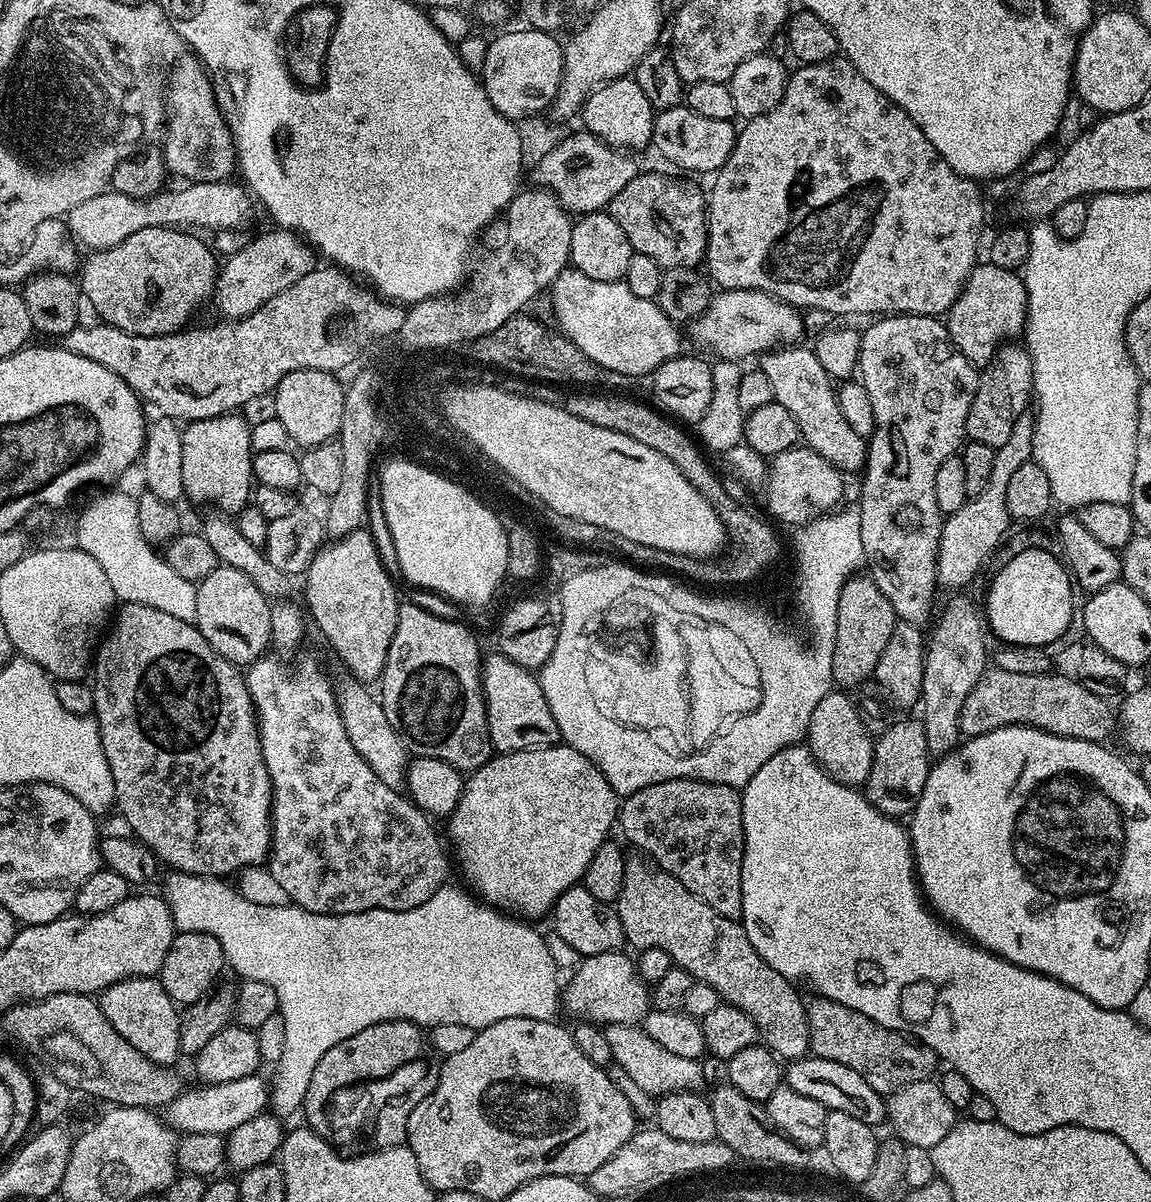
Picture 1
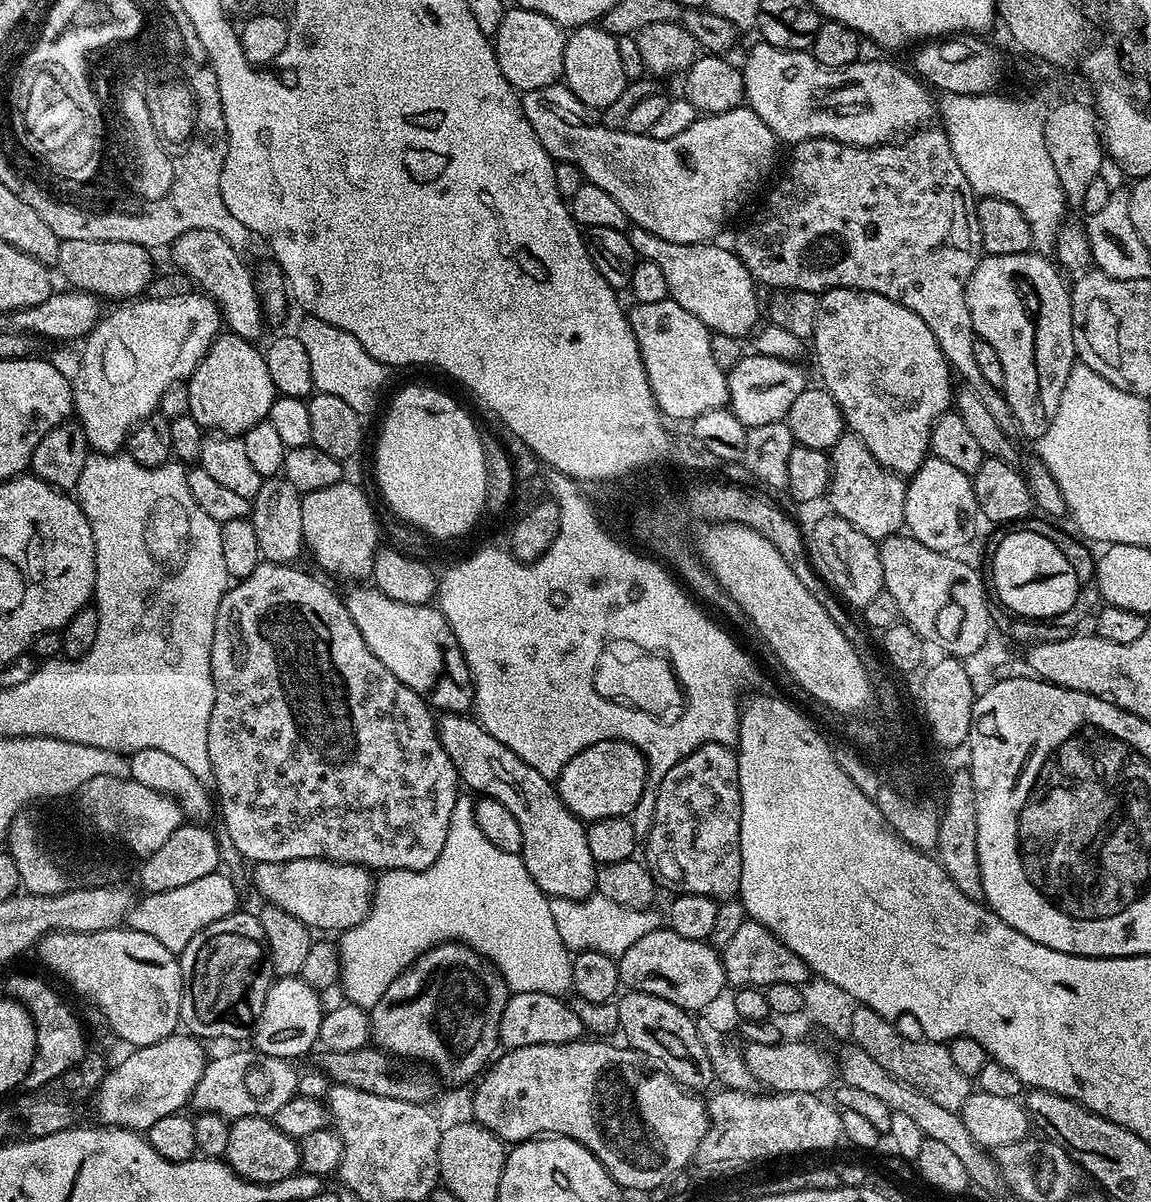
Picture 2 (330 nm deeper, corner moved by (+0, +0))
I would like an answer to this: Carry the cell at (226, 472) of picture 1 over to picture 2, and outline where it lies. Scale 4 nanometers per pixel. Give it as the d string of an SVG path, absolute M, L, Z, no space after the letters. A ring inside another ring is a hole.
M227 330L208 348L200 365L186 381L189 390L187 415L194 418L212 434L243 437L250 426L268 419L270 406L277 398L277 390L264 361L264 352L256 349L251 340Z

